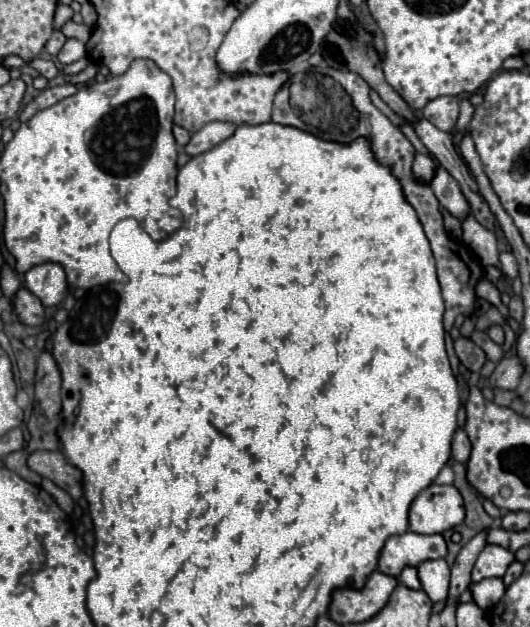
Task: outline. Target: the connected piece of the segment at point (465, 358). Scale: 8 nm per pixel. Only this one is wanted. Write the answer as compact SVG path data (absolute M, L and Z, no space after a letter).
M462 336L456 338L454 350L456 350L456 356L460 358L460 362L472 372L478 372L482 368L482 364L486 362L486 354L468 338L462 338Z

